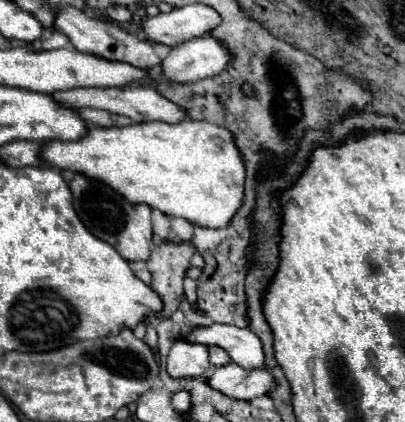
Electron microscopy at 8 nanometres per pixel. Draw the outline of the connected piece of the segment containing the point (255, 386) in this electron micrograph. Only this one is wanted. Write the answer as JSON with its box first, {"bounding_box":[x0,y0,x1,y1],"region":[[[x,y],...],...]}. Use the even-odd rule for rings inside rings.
{"bounding_box":[209,362,277,400],"region":[[[233,362],[217,368],[209,378],[209,384],[215,390],[221,390],[223,394],[239,400],[253,400],[265,396],[277,386],[275,378],[267,368],[245,370]]]}

